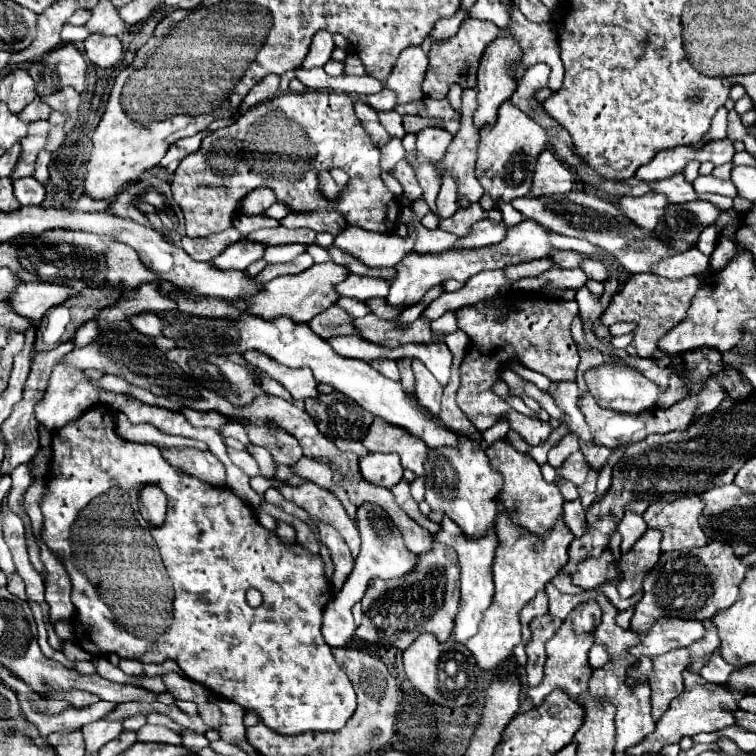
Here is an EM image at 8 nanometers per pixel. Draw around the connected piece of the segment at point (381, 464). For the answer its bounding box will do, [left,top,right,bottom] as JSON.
[359,453,403,489]

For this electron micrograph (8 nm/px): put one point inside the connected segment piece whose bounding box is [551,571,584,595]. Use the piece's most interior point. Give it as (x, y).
(562, 581)

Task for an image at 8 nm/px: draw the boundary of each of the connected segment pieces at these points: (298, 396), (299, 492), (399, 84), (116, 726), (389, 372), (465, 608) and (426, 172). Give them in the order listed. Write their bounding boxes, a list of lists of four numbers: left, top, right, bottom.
[[243,351,319,401],[279,481,361,559],[385,45,427,103],[81,721,123,755],[371,359,399,381],[433,517,497,643],[413,163,441,219]]

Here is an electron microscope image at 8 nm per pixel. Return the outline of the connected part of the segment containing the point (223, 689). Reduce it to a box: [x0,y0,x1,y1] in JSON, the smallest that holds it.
[41,405,357,735]

